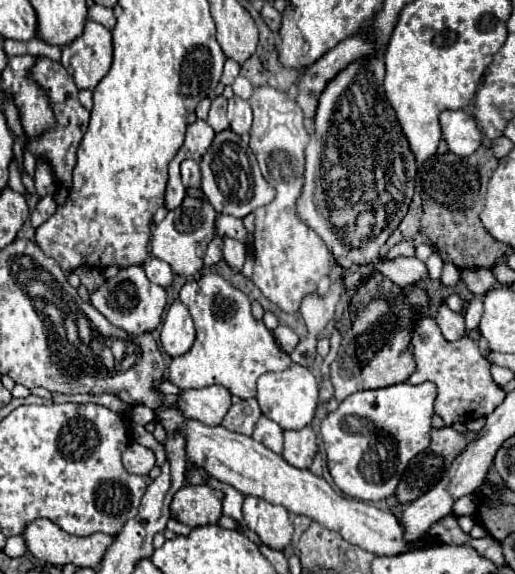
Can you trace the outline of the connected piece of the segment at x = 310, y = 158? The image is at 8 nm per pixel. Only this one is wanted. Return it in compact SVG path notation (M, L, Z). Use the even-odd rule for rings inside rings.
M374 49L368 55L354 59L346 69L342 69L322 91L318 111L316 111L316 133L306 147L306 167L302 195L296 203L296 215L316 231L316 235L330 247L336 265L348 269L352 265L374 265L378 273L394 281L398 287L406 289L424 277L428 277L426 265L410 257L384 259L380 255L382 245L388 241L390 233L404 219L410 199L414 195L416 177L416 157L402 133L396 113L384 95L384 51ZM368 193L376 193L374 201L366 201Z

